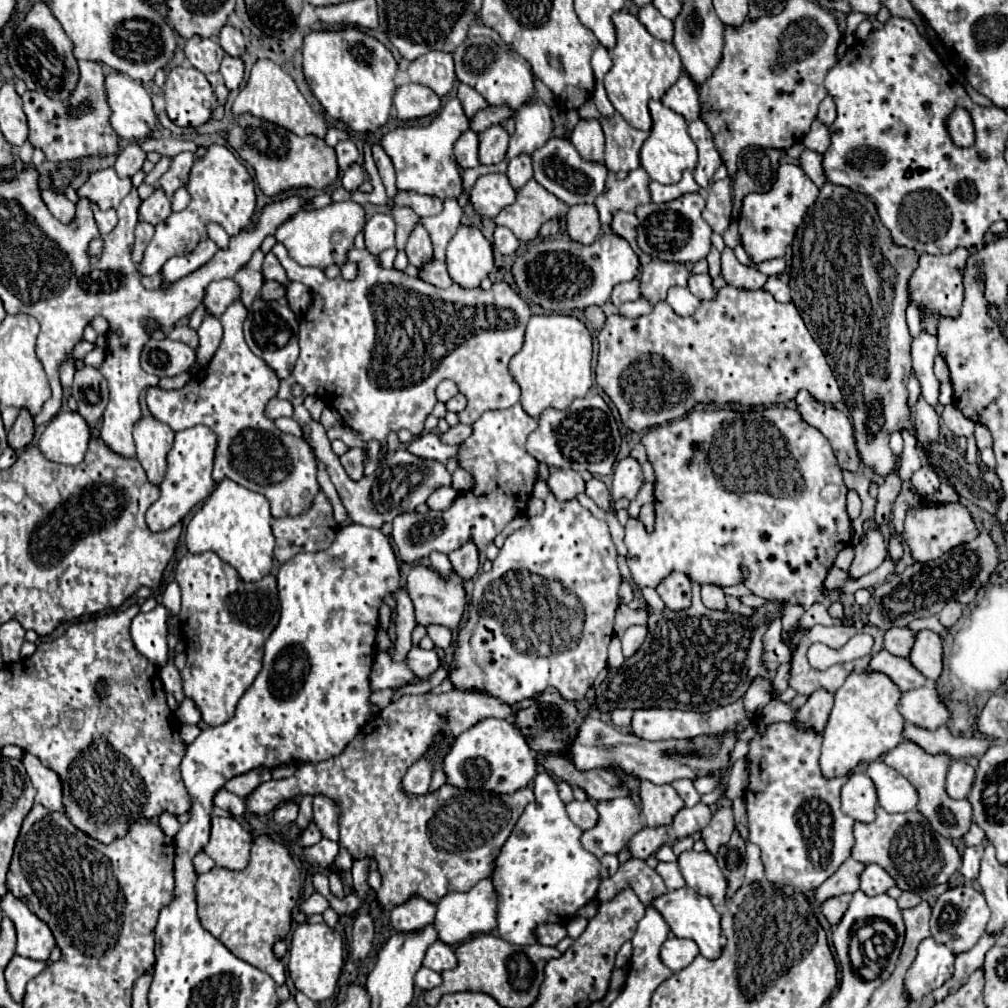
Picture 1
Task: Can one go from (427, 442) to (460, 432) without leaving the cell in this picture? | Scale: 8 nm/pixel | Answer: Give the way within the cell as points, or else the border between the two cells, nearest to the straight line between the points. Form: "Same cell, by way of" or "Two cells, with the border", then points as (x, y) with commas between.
Two cells, with the border (438, 433), (440, 441), (443, 444), (458, 446)

